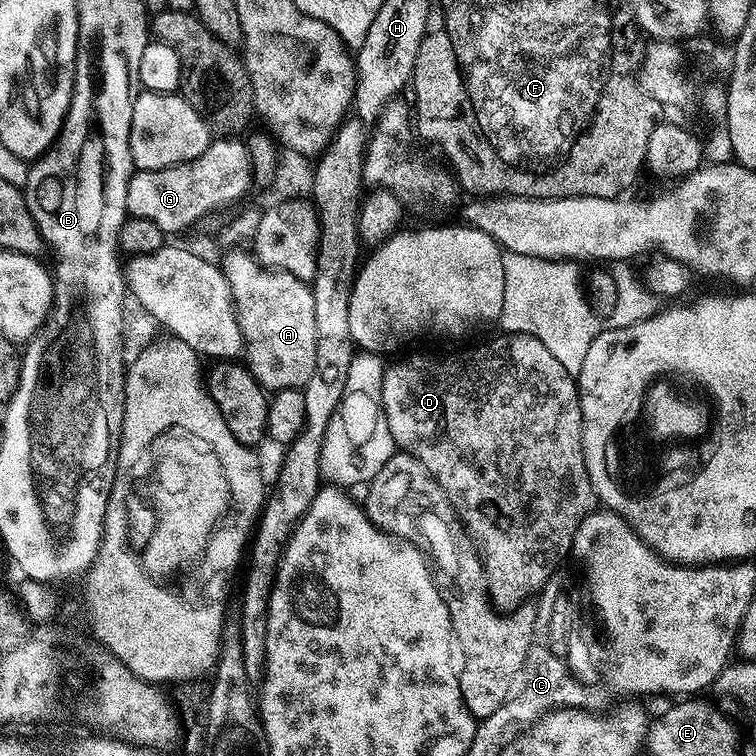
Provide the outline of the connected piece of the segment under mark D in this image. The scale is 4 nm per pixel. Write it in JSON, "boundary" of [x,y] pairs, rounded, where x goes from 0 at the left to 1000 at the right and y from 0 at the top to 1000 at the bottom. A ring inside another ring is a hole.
{"boundary":[[[693,440],[660,442],[652,450],[646,450],[642,455],[635,455],[631,460],[624,460],[620,466],[614,466],[610,471],[593,471],[589,476],[529,476],[525,481],[515,480],[508,489],[508,504],[505,505],[505,537],[511,542],[511,558],[516,563],[516,574],[521,579],[525,594],[530,598],[541,598],[548,606],[553,606],[553,611],[558,611],[558,616],[573,622],[582,636],[598,655],[598,661],[603,664],[603,669],[611,680],[611,690],[614,692],[615,705],[622,710],[623,718],[632,726],[632,734],[640,742],[640,763],[646,766],[646,791],[651,796],[652,804],[657,807],[681,807],[700,792],[698,788],[704,784],[718,779],[720,772],[729,765],[738,750],[747,745],[747,741],[754,735],[757,721],[753,718],[757,714],[757,700],[761,700],[765,692],[772,689],[776,683],[790,671],[788,649],[780,638],[780,627],[775,627],[775,611],[770,606],[770,537],[767,536],[767,516],[762,512],[759,499],[750,492],[749,485],[728,468],[722,458],[717,455],[709,446]]]}

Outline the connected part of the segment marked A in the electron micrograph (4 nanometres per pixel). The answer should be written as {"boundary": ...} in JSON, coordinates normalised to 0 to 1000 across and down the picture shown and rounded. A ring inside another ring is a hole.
{"boundary":[[[323,331],[306,332],[294,344],[296,366],[307,385],[307,397],[312,401],[312,418],[317,422],[317,434],[325,454],[325,485],[344,512],[351,516],[372,513],[401,515],[402,507],[415,495],[415,458],[421,448],[415,429],[415,389],[409,372],[396,370],[378,360],[366,360],[345,352],[337,337]]]}

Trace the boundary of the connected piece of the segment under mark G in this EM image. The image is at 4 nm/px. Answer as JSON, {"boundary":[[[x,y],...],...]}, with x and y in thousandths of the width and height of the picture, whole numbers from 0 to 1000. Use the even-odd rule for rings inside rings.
{"boundary":[[[286,183],[276,190],[272,198],[267,198],[267,204],[262,209],[257,209],[251,214],[243,214],[235,220],[225,220],[220,225],[180,225],[176,226],[172,235],[172,246],[167,251],[167,272],[169,274],[168,284],[171,287],[180,287],[183,290],[192,290],[197,294],[204,294],[204,298],[209,299],[212,306],[218,310],[226,310],[226,307],[243,307],[253,296],[263,294],[269,286],[275,286],[279,280],[286,280],[290,275],[296,275],[300,270],[307,270],[311,265],[317,265],[328,254],[328,247],[335,247],[336,234],[333,230],[333,216],[331,214],[331,204],[328,202],[328,192],[321,184],[317,183]]]}

